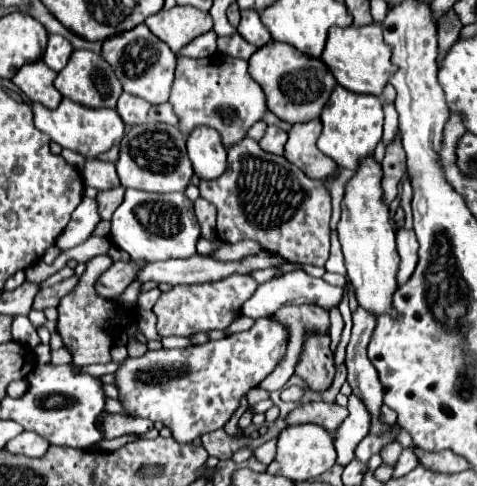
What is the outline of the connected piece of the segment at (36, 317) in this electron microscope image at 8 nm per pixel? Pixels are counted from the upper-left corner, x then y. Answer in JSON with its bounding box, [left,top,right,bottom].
[28,310,56,332]

